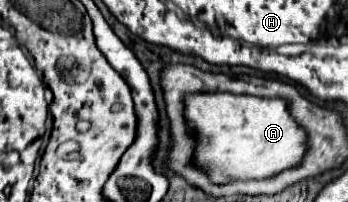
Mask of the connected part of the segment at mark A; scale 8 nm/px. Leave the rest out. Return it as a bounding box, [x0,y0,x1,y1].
[185,93,305,183]

